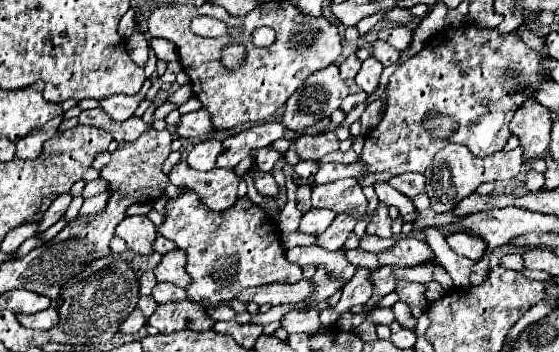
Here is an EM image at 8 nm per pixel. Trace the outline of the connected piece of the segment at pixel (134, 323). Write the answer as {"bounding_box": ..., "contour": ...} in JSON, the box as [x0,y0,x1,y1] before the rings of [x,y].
{"bounding_box":[121,308,145,334],"contour":[[[137,308],[137,310],[125,320],[125,324],[123,324],[123,328],[121,328],[121,334],[137,334],[143,326],[145,326],[145,316],[143,316],[143,312]]]}

